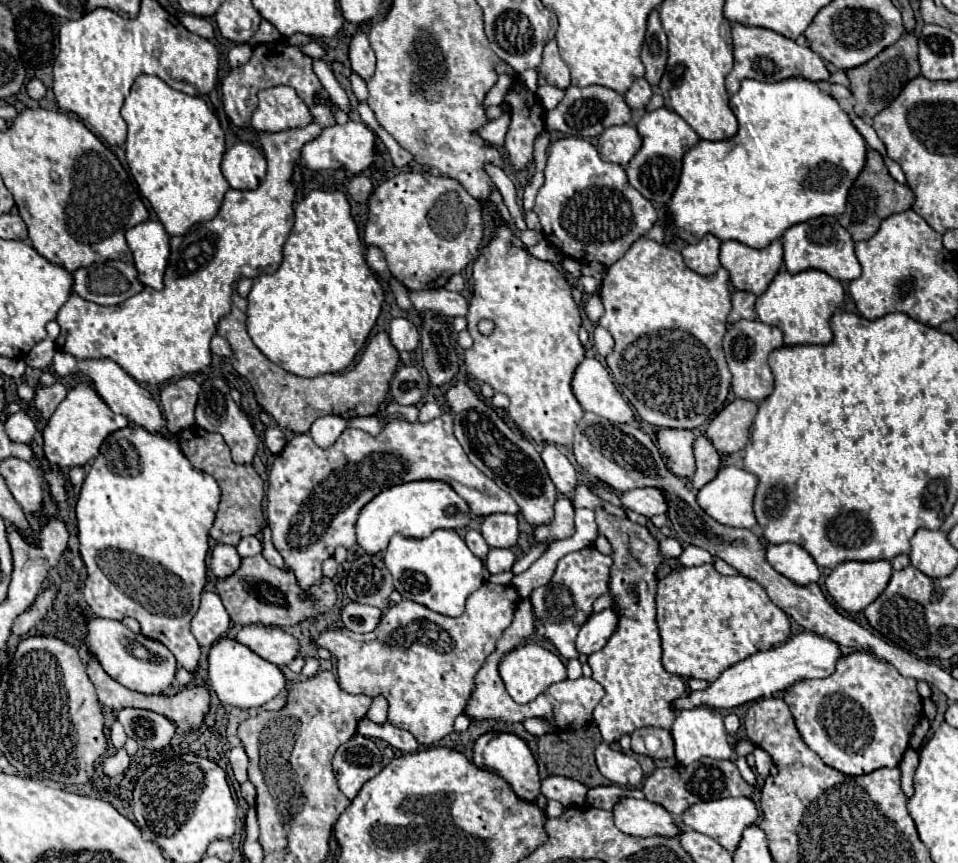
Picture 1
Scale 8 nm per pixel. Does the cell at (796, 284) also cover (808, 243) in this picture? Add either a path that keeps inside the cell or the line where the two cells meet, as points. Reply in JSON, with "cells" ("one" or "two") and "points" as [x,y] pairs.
{"cells":"two","points":[[783,267],[793,275],[801,273],[801,271],[808,271],[809,269],[818,269],[844,284]]}

